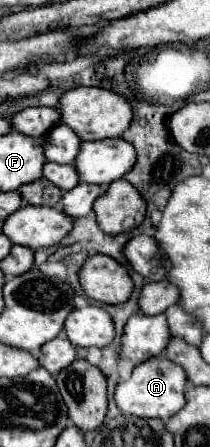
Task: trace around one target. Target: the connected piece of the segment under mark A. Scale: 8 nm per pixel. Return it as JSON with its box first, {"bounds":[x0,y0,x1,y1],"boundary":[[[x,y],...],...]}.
{"bounds":[115,355,187,421],"boundary":[[[163,355],[151,357],[143,361],[141,365],[137,365],[127,381],[121,381],[115,387],[115,403],[123,415],[135,415],[143,419],[155,417],[155,419],[167,421],[185,405],[185,397],[183,397],[185,383],[187,383],[185,371],[179,365],[165,359]]]}

